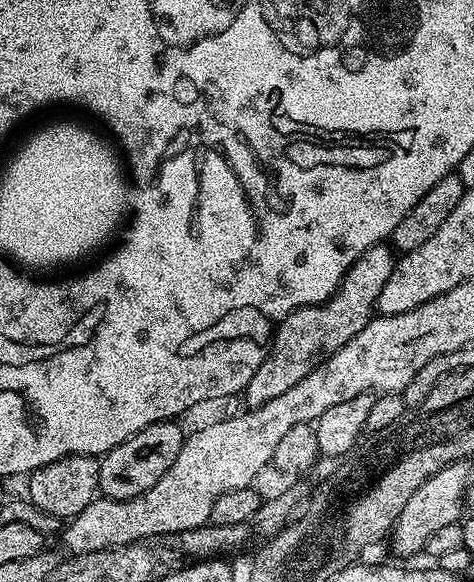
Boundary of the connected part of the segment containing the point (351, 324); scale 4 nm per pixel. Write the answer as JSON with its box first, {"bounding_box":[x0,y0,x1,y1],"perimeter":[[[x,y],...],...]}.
{"bounding_box":[243,244,397,409],"perimeter":[[[387,244],[370,247],[370,251],[362,254],[348,268],[344,282],[336,288],[332,298],[323,305],[303,305],[301,309],[286,315],[272,335],[266,359],[262,359],[262,367],[254,371],[254,379],[250,379],[244,389],[243,404],[248,409],[256,409],[270,399],[278,399],[278,395],[290,391],[294,383],[306,379],[314,367],[328,361],[330,355],[346,347],[346,343],[350,343],[350,339],[354,339],[354,335],[358,335],[358,331],[362,331],[362,327],[372,321],[378,295],[382,295],[382,287],[386,287],[386,279],[390,279],[397,260],[397,254]]]}

